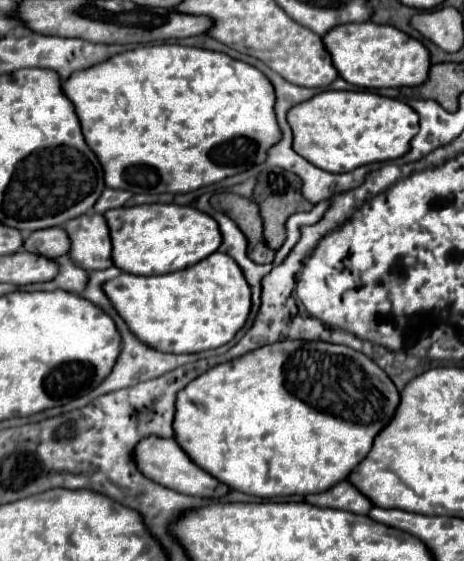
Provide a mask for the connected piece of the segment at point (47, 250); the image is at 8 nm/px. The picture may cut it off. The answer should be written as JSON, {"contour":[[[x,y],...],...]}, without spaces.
{"contour":[[[50,227],[50,229],[34,231],[26,237],[24,249],[50,257],[50,259],[58,259],[60,255],[66,255],[70,251],[70,237],[64,227]]]}

